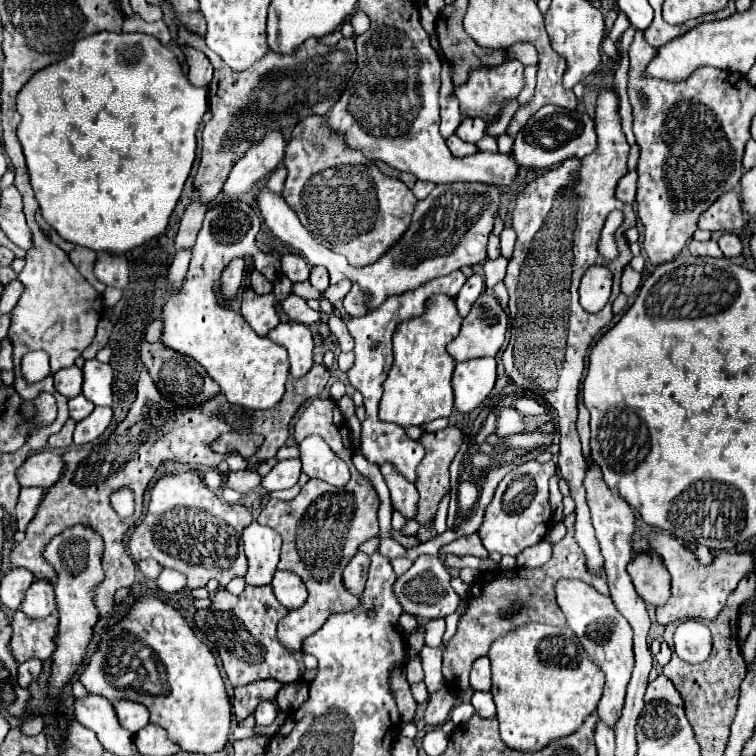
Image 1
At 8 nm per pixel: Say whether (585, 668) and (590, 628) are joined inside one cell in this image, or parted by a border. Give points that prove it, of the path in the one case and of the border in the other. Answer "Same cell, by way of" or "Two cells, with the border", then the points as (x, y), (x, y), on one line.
Two cells, with the border (566, 626), (573, 630), (578, 640), (583, 644), (591, 661), (594, 661), (598, 668), (601, 668), (602, 672), (606, 675), (604, 691), (597, 706)

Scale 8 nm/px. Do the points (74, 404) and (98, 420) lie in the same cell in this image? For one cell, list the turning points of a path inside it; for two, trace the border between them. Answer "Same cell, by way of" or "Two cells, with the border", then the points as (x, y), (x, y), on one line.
Two cells, with the border (77, 422), (83, 421), (85, 417), (91, 415), (91, 413), (93, 413), (93, 411), (95, 410), (96, 406)

